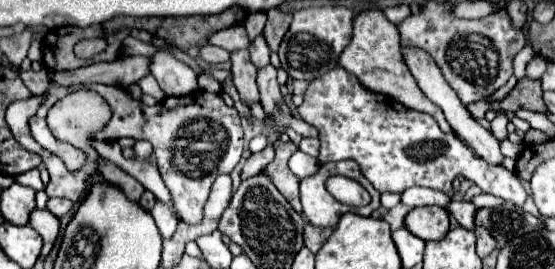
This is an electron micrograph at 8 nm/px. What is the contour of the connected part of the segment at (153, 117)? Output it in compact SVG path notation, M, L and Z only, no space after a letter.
M118 88L118 102L120 102L118 108L114 108L114 102L108 102L112 108L112 120L94 138L96 140L118 140L126 136L134 140L148 140L154 146L154 156L156 156L162 180L170 190L172 204L180 220L188 224L198 224L202 220L202 210L204 210L214 178L218 174L230 174L242 156L244 138L242 138L242 126L240 126L236 108L228 108L224 100L220 98L220 94L210 94L206 90L196 90L180 98L166 98L158 102L156 106L146 106L140 100L134 100L124 88Z

